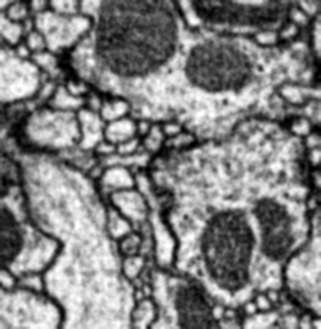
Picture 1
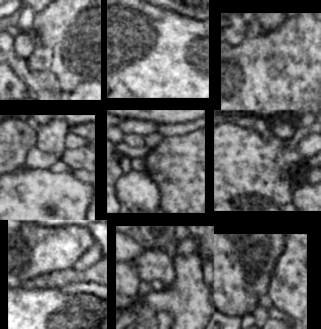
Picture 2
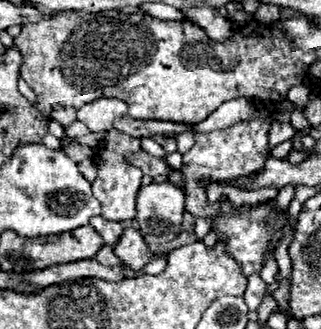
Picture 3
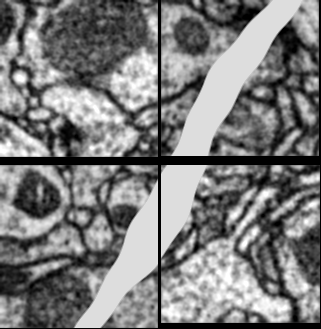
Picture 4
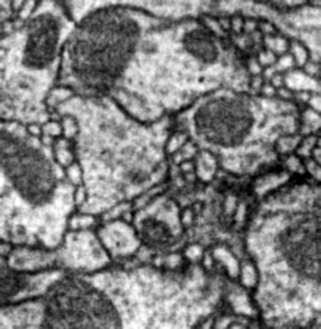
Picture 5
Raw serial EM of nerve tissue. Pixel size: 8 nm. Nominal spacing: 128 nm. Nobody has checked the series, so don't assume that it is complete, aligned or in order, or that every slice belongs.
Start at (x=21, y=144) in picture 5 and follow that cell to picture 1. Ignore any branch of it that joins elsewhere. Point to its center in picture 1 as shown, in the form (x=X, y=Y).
(x=115, y=178)

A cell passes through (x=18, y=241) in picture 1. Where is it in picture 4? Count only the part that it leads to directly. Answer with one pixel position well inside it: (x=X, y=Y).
(x=65, y=240)

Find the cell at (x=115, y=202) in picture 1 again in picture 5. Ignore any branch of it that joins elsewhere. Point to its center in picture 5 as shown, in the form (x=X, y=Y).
(x=159, y=225)

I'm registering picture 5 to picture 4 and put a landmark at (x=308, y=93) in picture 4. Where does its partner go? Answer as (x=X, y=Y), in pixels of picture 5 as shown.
(x=290, y=97)

